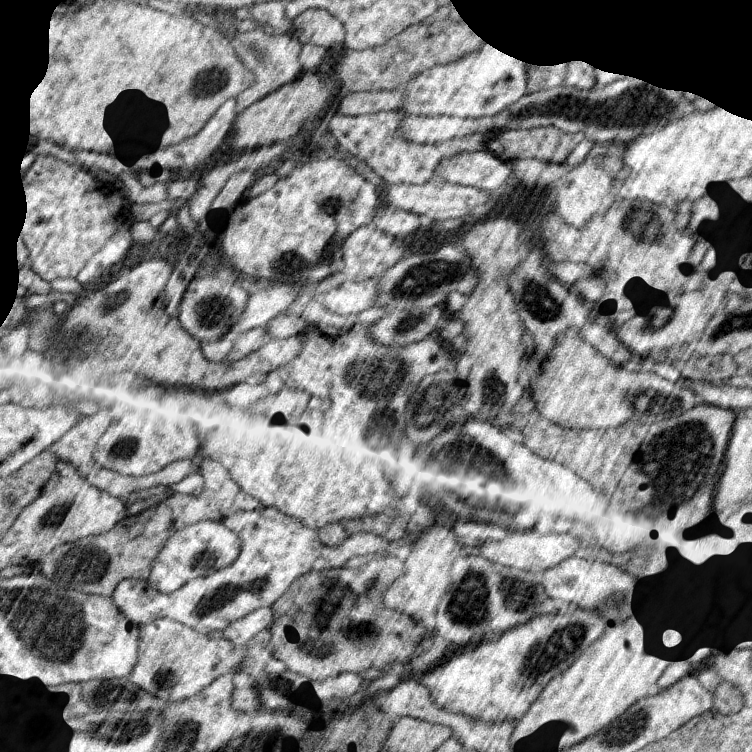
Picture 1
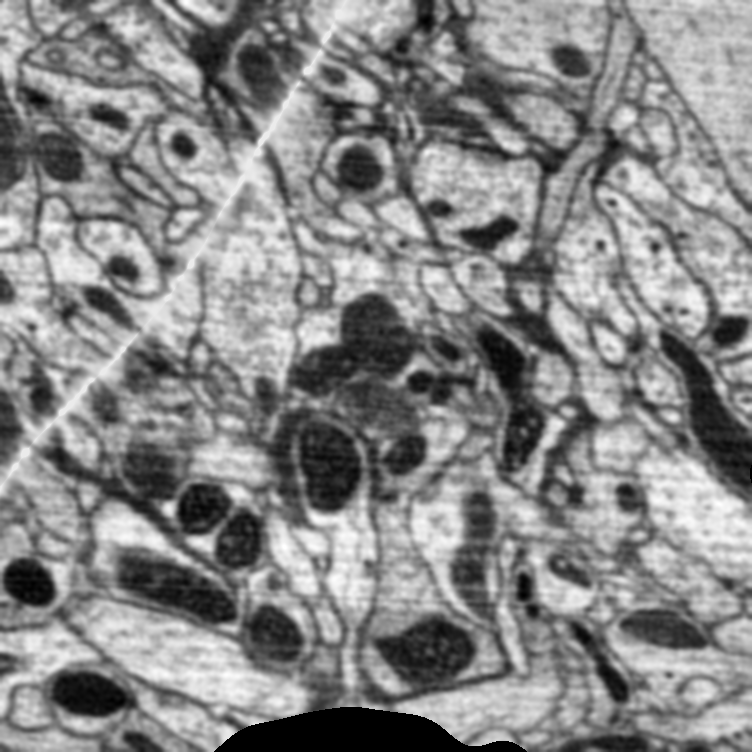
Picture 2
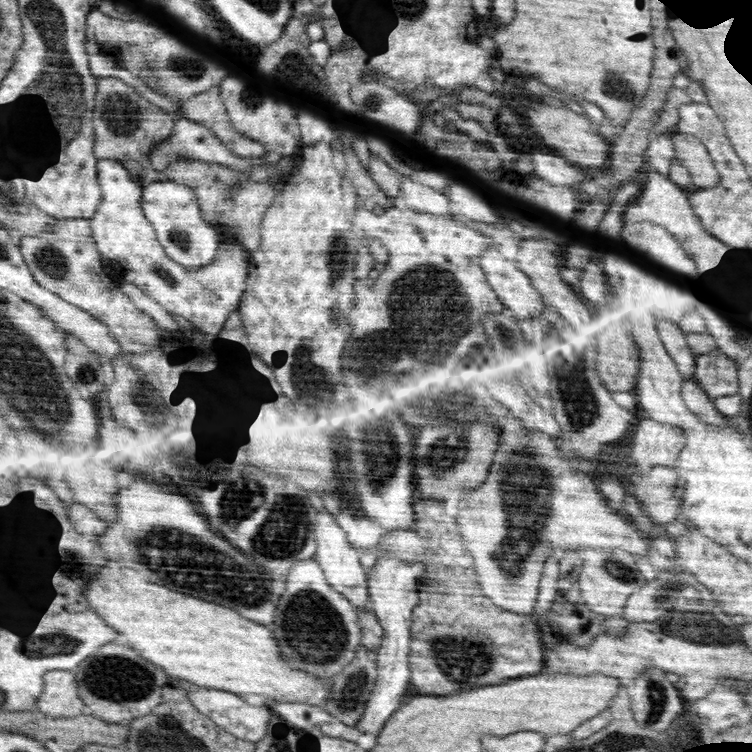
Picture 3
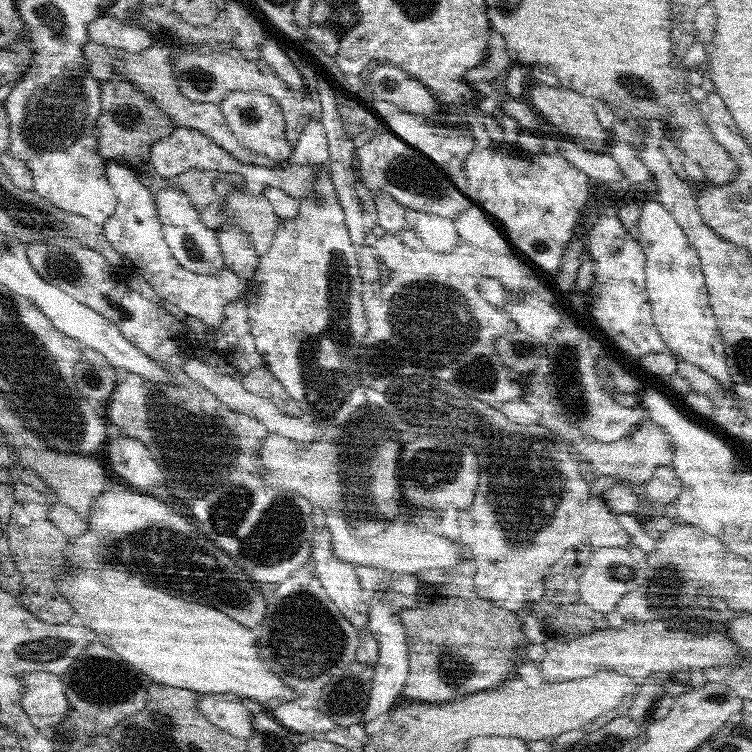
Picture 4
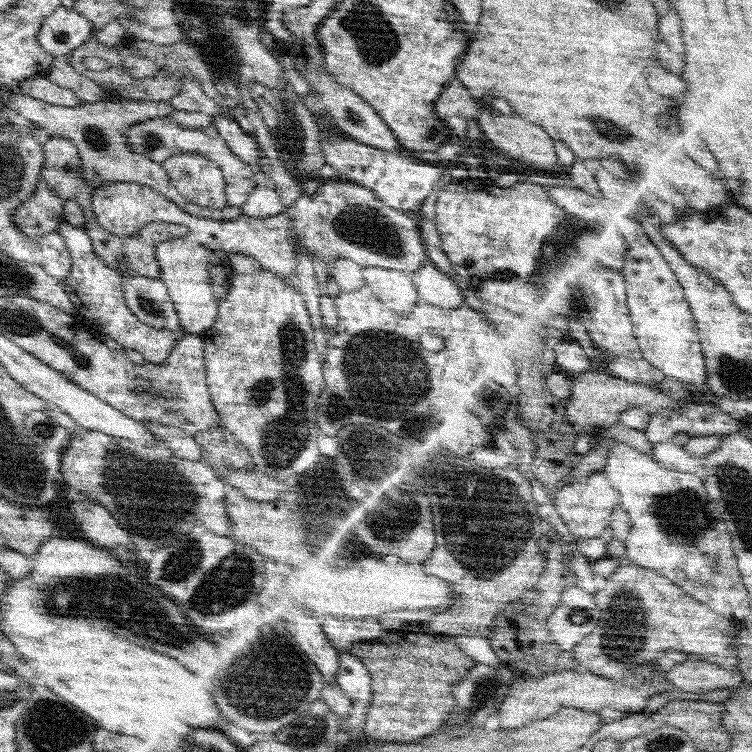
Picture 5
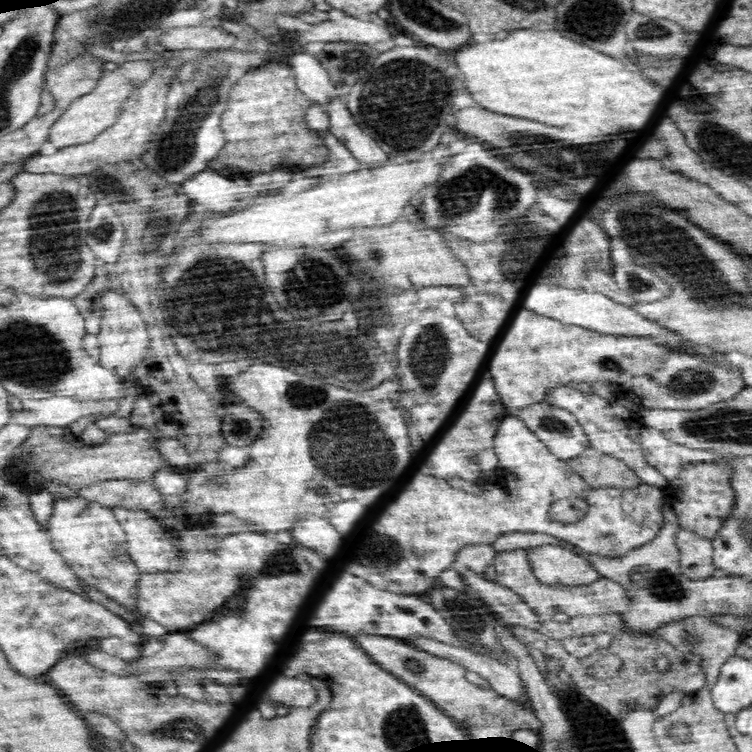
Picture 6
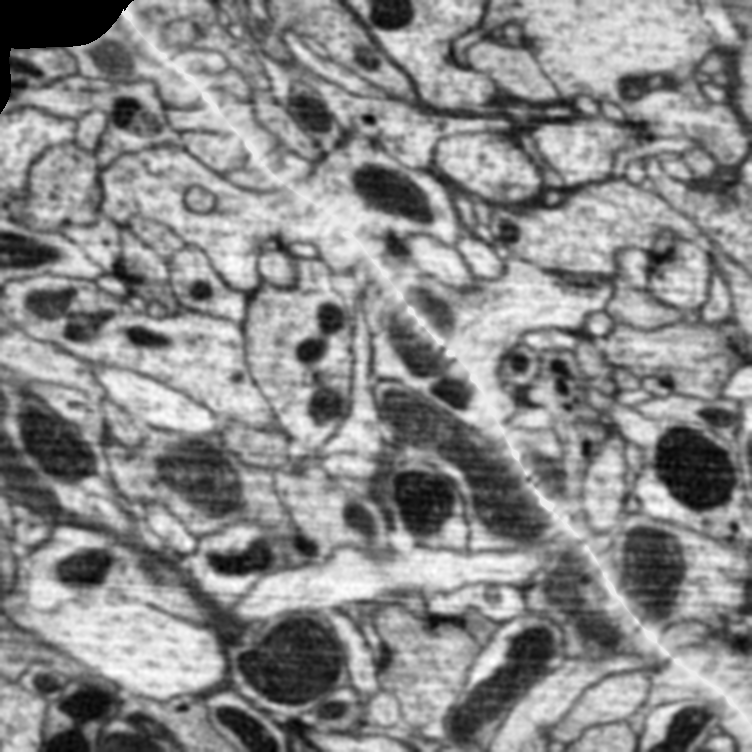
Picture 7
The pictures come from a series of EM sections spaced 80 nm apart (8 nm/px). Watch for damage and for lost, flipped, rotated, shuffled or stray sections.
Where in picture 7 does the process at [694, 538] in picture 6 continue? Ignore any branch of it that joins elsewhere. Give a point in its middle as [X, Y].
[89, 132]

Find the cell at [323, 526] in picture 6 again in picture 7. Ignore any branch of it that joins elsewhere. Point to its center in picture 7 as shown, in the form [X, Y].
[482, 258]

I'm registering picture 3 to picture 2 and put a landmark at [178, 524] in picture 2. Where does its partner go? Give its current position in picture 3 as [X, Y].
[223, 510]

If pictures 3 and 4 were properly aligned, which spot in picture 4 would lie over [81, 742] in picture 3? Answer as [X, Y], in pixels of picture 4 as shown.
[75, 743]

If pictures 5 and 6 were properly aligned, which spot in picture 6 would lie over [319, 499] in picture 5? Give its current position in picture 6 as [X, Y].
[382, 302]

